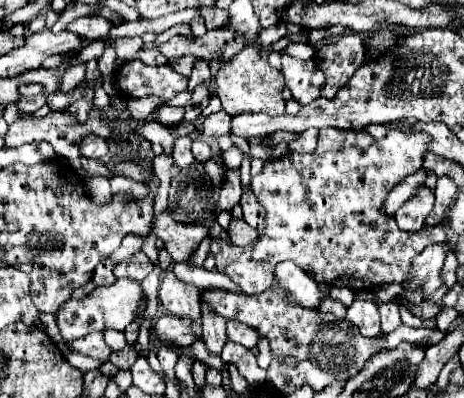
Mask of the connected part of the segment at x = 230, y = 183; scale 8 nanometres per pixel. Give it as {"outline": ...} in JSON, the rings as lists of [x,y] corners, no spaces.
{"outline":[[[239,169],[228,170],[216,203],[216,213],[230,211],[232,207],[236,207],[240,203],[242,192],[243,187]]]}

